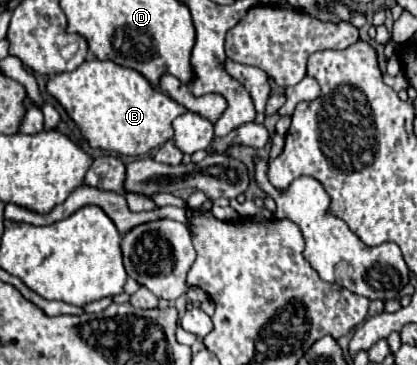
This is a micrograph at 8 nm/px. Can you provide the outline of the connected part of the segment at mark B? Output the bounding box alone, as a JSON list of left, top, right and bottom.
[47,59,187,157]

